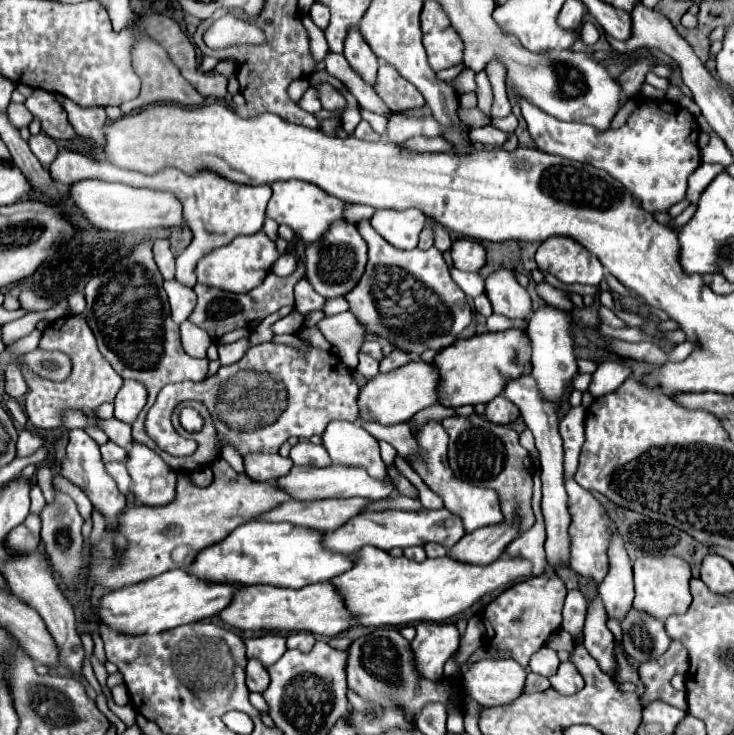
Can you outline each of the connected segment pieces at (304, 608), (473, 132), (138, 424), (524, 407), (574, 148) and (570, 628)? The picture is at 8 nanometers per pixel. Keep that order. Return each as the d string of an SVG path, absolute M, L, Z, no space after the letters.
M315 583L303 589L281 589L271 585L239 587L227 609L219 611L217 617L239 631L309 631L325 637L335 637L357 625L357 621L345 611L339 593L329 583Z
M488 125L482 128L471 129L469 131L469 138L472 143L502 145L508 136L504 135L502 137L501 130L495 128L493 125Z
M143 409L143 411L139 413L139 417L137 417L137 421L133 423L133 443L143 443L143 445L149 445L149 447L153 447L155 443L153 443L153 441L147 437L147 433L145 433L145 429L143 429L145 415L147 415L147 411Z
M523 375L517 379L511 379L501 395L509 401L513 401L519 411L521 417L525 421L525 425L531 429L533 437L535 437L535 445L539 451L539 461L541 461L541 483L543 483L543 517L545 517L545 529L547 529L547 541L545 541L545 553L547 553L547 561L551 561L551 565L559 567L559 565L567 565L569 561L569 535L567 535L567 527L571 521L571 515L567 511L567 493L565 493L565 485L563 485L563 439L559 435L559 423L557 423L557 415L555 415L555 407L549 401L543 401L541 395L537 393L537 385L531 377Z
M519 99L519 105L529 133L541 151L607 169L649 213L667 211L673 203L681 201L687 191L687 177L701 165L695 117L677 101L643 101L623 127L607 129L605 133L597 133L583 123L563 123L555 117L547 117L547 113L523 99Z
M571 589L571 591L567 593L567 597L565 597L561 629L565 629L565 631L571 633L571 635L581 633L585 615L587 615L587 601L585 601L585 597L581 595L581 591Z

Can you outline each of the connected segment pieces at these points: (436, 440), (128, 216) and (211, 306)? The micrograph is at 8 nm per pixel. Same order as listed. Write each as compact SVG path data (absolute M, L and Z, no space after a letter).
M429 421L427 425L419 427L415 431L417 439L419 439L419 445L421 445L421 451L425 455L425 461L413 461L411 467L421 475L421 479L425 481L425 485L429 489L433 489L445 503L445 507L455 513L461 521L463 521L463 527L465 527L465 533L471 533L475 529L481 529L481 527L489 527L489 525L499 525L503 523L503 513L501 513L501 503L499 503L499 495L495 493L495 489L489 489L489 487L477 487L477 485L469 485L469 483L463 483L461 479L457 479L447 463L447 433L445 429L441 427L439 421Z
M83 179L69 187L69 197L73 199L75 207L85 215L85 219L99 231L127 233L157 227L173 227L181 223L181 205L179 201L175 201L175 195L167 191L131 187L123 183L107 183L99 179Z
M299 259L297 268L293 275L289 277L279 277L279 275L273 275L269 273L265 277L265 281L251 289L249 293L229 293L229 291L223 291L223 289L217 289L217 287L209 287L209 285L203 285L203 283L197 283L193 289L197 293L197 305L193 309L193 313L189 315L189 321L197 327L201 327L203 331L209 333L209 337L213 341L217 341L219 337L223 337L225 333L237 329L237 327L251 327L251 325L257 325L261 323L267 315L275 313L279 307L283 305L293 305L293 287L297 281L301 281L305 275L305 265L303 260Z

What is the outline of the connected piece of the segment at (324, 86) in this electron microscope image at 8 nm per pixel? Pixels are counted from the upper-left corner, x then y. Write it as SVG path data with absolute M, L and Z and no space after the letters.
M319 83L317 85L317 93L319 93L319 99L321 99L321 105L323 109L327 111L335 111L335 109L343 109L347 103L345 103L345 97L329 83Z

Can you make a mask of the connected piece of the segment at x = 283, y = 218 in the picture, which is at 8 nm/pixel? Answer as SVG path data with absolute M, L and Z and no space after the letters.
M289 179L289 181L273 183L271 189L273 189L273 197L269 201L269 215L267 217L275 219L277 223L289 225L303 239L303 243L313 243L313 241L321 239L323 233L327 231L329 223L335 219L341 219L345 203L339 201L337 197L327 195L317 185Z

